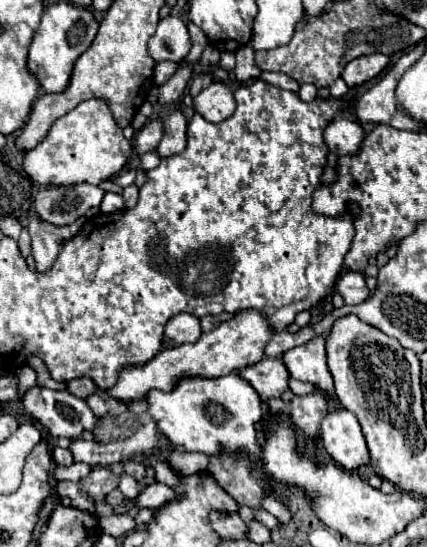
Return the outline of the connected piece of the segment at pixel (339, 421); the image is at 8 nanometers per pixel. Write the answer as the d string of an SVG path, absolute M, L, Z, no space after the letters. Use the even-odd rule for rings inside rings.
M331 410L321 422L321 442L331 458L347 472L369 464L369 452L357 418L345 410Z

